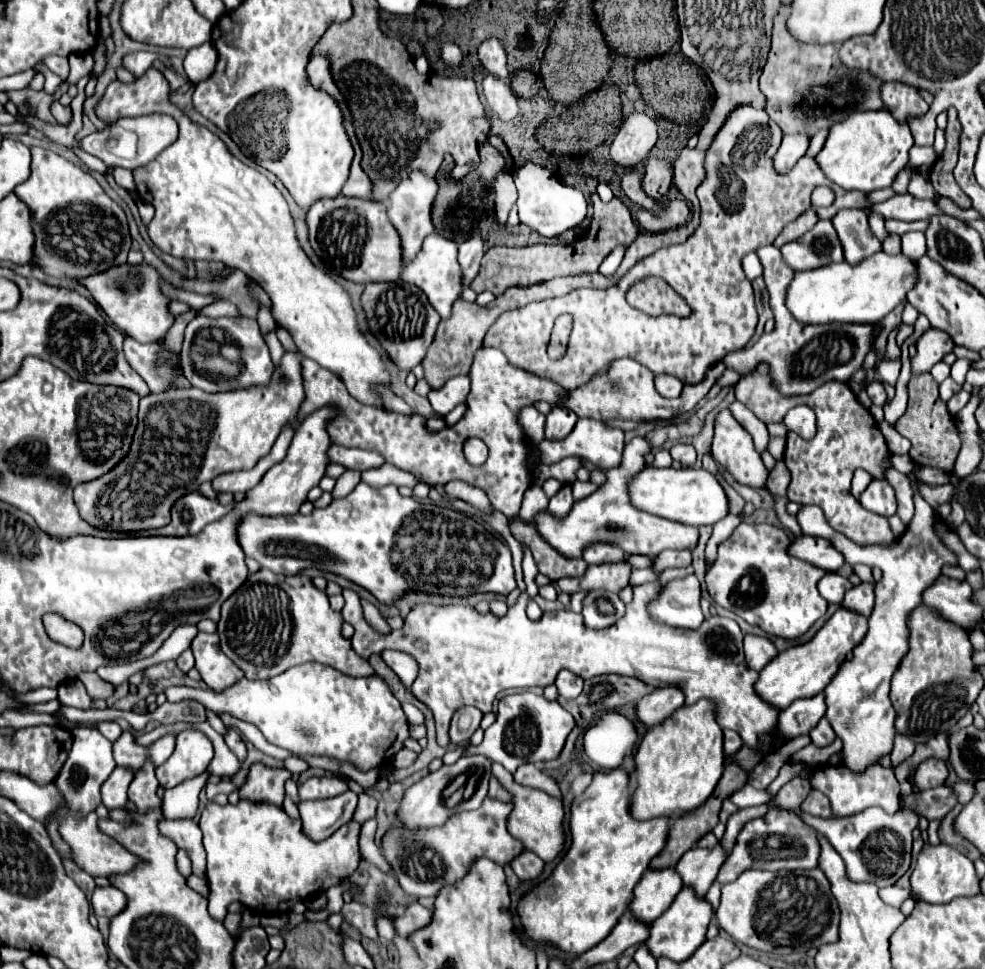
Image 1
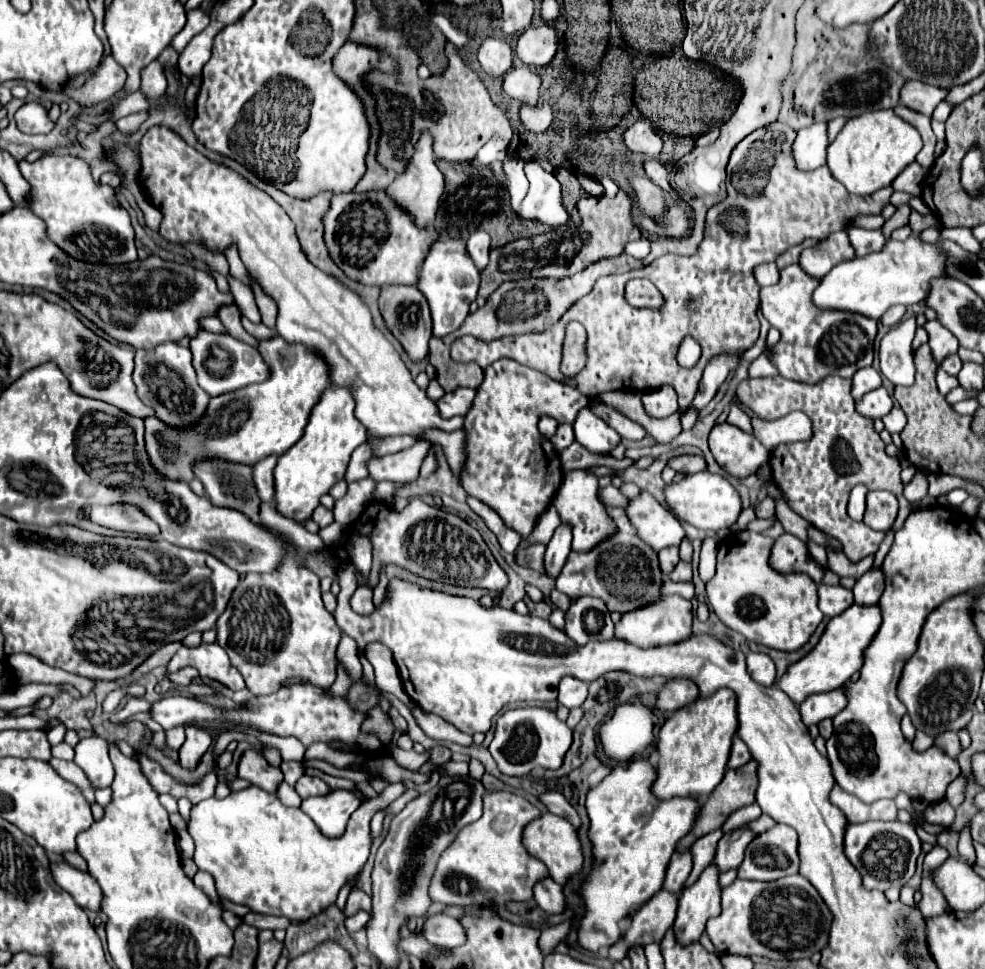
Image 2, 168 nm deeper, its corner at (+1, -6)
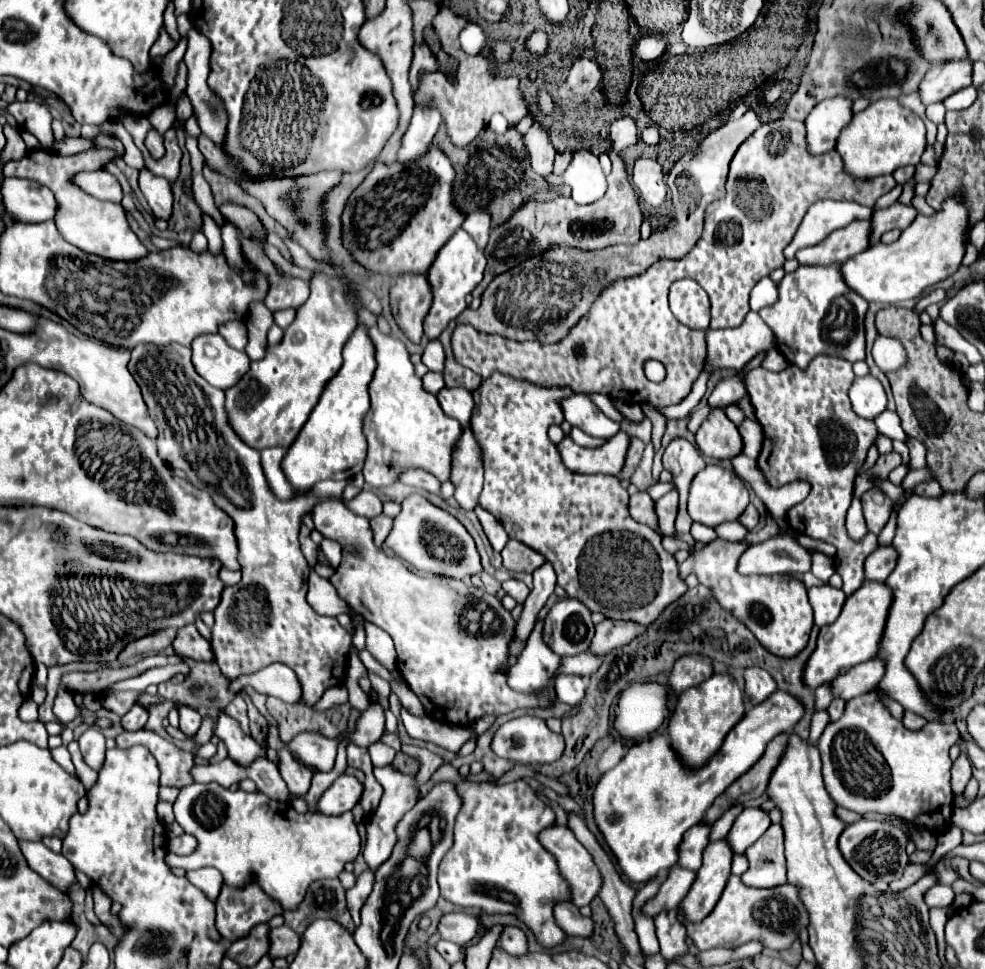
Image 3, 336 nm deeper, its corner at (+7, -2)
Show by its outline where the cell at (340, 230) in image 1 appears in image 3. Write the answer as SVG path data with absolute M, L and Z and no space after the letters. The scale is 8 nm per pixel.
M434 144L430 150L420 156L414 162L402 164L402 162L378 162L374 170L366 176L366 180L352 192L342 222L344 222L344 246L352 252L352 256L366 266L370 272L380 272L380 274L426 274L428 268L432 266L438 250L442 248L444 242L448 242L454 232L462 226L464 222L464 212L456 208L454 204L454 180L456 172L452 168L452 162L448 156L436 148Z

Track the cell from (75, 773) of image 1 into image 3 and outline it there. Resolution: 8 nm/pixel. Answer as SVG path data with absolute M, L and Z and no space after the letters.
M88 728L80 736L78 744L80 744L80 750L82 750L82 756L84 756L86 764L94 770L100 770L102 764L104 764L104 752L106 752L104 734L98 728Z

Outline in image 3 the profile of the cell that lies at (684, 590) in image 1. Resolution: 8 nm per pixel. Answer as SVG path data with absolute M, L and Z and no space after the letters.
M602 620L596 624L596 634L592 638L590 650L596 656L606 656L612 648L628 644L632 636L638 636L644 632L644 626L638 624L624 624L622 620Z

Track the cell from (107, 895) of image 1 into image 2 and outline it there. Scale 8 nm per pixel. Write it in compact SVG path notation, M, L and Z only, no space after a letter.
M52 862L52 874L54 874L56 884L62 890L66 890L76 900L76 904L80 904L84 910L100 912L104 896L102 896L102 890L98 888L96 880L88 872L78 872L76 868L72 868L66 862L62 862L62 864Z

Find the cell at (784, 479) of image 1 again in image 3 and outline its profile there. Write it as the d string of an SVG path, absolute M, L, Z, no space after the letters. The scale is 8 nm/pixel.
M748 504L748 508L742 512L742 516L738 518L738 522L746 528L746 530L752 530L752 528L756 528L756 524L758 524L758 520L760 520L760 514L758 514L758 510L752 506L752 504Z

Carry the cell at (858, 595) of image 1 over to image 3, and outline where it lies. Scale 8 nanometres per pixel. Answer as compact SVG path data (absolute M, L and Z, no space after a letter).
M878 546L868 558L866 558L866 580L884 582L892 568L896 566L898 552L892 546Z

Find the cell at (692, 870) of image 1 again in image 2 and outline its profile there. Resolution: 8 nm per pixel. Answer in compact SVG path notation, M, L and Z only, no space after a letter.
M742 826L730 834L724 834L718 842L718 848L716 848L716 854L714 854L714 860L712 864L718 868L718 872L726 872L726 870L734 870L738 868L738 864L742 862L742 856L744 856L744 850L746 850L746 844L754 838L754 834Z

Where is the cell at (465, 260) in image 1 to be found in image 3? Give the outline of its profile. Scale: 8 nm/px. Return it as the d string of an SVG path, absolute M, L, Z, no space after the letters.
M486 210L468 214L468 218L466 218L464 224L462 224L462 228L464 228L468 234L472 234L472 238L476 240L476 244L480 244L480 248L484 248L486 242L488 242L490 226L492 226L492 216L490 216L490 212L486 212Z

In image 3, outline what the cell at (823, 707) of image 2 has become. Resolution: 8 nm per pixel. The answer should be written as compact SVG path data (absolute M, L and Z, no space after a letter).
M872 658L868 662L856 664L844 676L832 680L832 692L836 692L836 698L852 700L866 692L872 692L884 678L884 672L886 664L882 658Z

